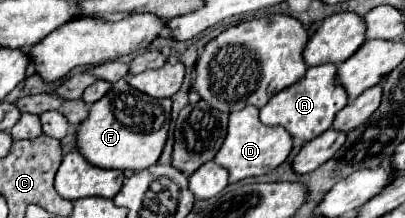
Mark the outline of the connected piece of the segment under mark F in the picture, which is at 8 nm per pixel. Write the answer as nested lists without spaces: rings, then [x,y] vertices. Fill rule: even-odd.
[[[121,80],[121,82],[113,84],[113,88],[109,90],[109,94],[105,94],[105,98],[101,98],[93,106],[89,106],[87,118],[83,122],[79,122],[79,126],[75,130],[75,148],[81,152],[83,158],[87,158],[87,162],[91,162],[93,166],[99,166],[99,168],[133,170],[133,172],[145,170],[145,168],[153,166],[157,162],[157,158],[161,156],[165,138],[169,132],[169,122],[171,122],[171,100],[151,98],[151,96],[135,90],[133,86],[129,86],[127,80]]]

